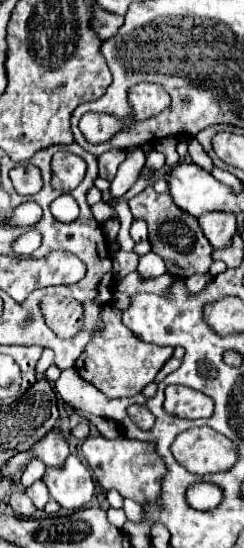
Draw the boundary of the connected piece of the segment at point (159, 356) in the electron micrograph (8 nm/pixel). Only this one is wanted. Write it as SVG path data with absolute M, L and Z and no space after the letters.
M107 304L101 308L101 320L103 326L95 330L95 334L91 334L89 344L75 362L75 370L109 398L135 396L149 382L155 380L157 372L173 356L173 348L161 348L157 344L143 342L133 330L123 324L121 310L115 304Z

